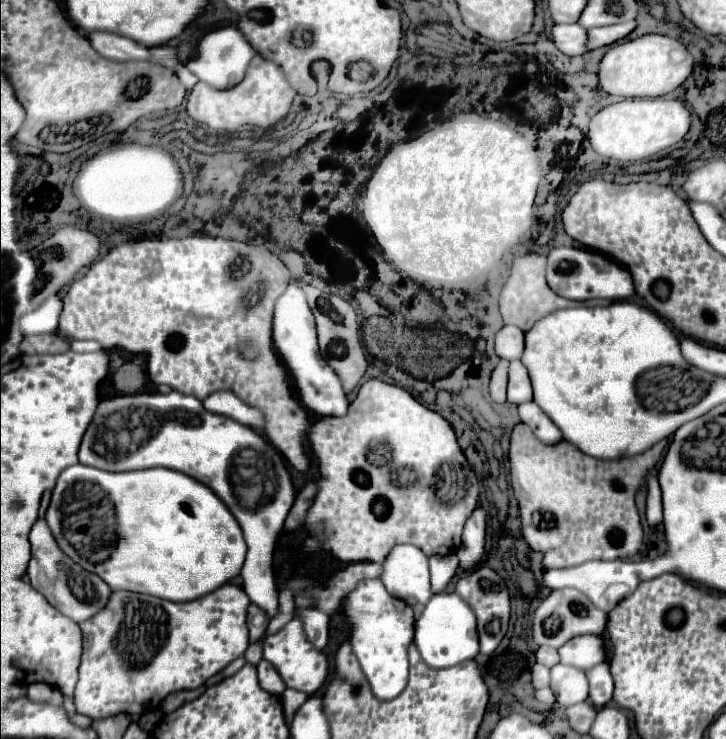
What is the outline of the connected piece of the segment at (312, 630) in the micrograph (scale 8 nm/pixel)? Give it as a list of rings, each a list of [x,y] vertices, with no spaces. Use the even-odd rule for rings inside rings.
[[[307,609],[301,613],[305,633],[317,649],[325,649],[329,641],[329,615],[319,609]]]

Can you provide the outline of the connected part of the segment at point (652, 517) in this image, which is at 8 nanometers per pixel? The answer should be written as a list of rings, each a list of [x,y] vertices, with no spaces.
[[[655,473],[647,477],[647,523],[651,527],[659,525],[663,521],[663,509],[661,509],[661,489],[657,483]]]

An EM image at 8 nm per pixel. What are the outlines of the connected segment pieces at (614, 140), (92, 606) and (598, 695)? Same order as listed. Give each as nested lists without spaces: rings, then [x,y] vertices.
[[[629,99],[605,107],[591,119],[589,141],[591,147],[603,157],[617,161],[639,161],[679,143],[687,135],[689,127],[691,113],[677,99]]]
[[[39,519],[33,525],[33,529],[29,533],[29,541],[33,547],[33,555],[31,555],[29,569],[27,569],[29,581],[31,581],[33,589],[37,589],[57,611],[61,611],[75,623],[81,623],[81,621],[93,617],[95,613],[99,613],[107,605],[109,595],[111,595],[109,585],[101,577],[85,571],[81,565],[77,565],[73,559],[69,559],[69,557],[65,557],[65,553],[61,553],[45,519]]]
[[[601,663],[593,669],[587,671],[587,679],[589,679],[589,701],[601,709],[605,707],[611,697],[613,697],[613,677],[609,673],[609,665]]]

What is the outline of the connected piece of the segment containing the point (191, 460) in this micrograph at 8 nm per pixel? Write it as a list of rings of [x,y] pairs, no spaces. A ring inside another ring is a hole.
[[[171,391],[167,395],[119,395],[99,403],[83,437],[79,463],[105,471],[167,467],[213,489],[213,493],[223,499],[239,521],[249,547],[241,569],[247,597],[267,615],[273,617],[277,613],[279,603],[273,577],[273,551],[297,491],[283,457],[257,431],[229,417],[209,413],[197,397],[183,395],[179,391]]]

